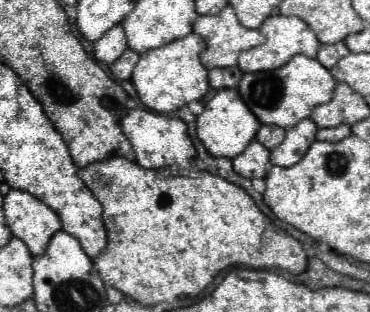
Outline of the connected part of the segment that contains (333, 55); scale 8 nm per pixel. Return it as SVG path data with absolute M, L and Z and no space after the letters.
M336 42L336 44L320 44L320 50L318 50L316 60L318 60L322 66L332 68L332 66L336 66L336 62L338 62L340 58L344 58L348 52L350 52L350 50L346 48L344 42Z

